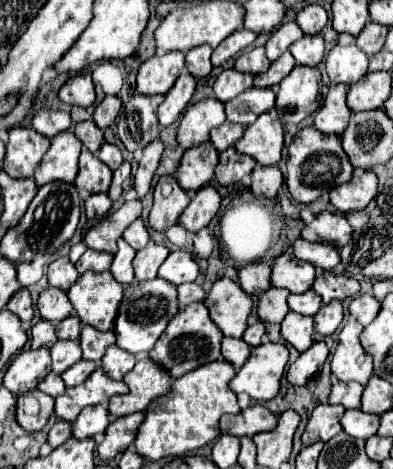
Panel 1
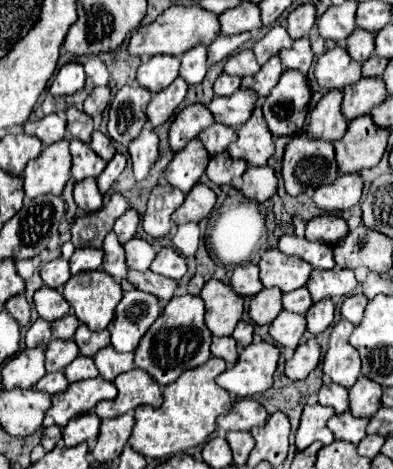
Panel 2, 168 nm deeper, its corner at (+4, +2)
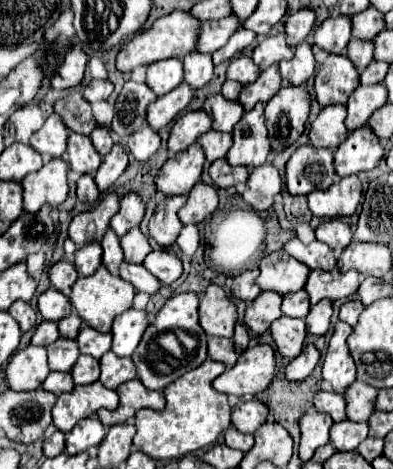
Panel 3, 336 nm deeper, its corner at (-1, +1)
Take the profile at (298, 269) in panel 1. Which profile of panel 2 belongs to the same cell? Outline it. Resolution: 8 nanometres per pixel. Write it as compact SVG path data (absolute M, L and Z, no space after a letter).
M273 248L261 256L259 270L265 288L277 286L281 292L293 292L307 284L313 268L311 264L305 264L305 260L285 256L281 250Z

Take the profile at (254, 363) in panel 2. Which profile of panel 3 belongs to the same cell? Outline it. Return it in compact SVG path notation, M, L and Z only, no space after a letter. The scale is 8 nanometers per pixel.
M256 345L256 347L246 349L238 357L236 365L224 371L212 383L212 387L220 393L236 395L236 397L258 395L270 385L274 377L274 369L276 369L276 357L274 357L272 347Z

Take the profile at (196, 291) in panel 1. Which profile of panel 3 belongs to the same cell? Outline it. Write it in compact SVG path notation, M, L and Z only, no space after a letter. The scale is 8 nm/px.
M122 263L122 269L118 273L120 277L124 277L128 283L132 283L138 291L146 291L146 293L156 293L160 289L160 281L148 273L148 269L144 269L142 265L134 265L134 263Z

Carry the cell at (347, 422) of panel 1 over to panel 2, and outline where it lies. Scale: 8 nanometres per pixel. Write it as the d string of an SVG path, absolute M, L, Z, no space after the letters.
M351 412L335 414L327 426L335 434L337 440L347 440L351 444L359 444L359 440L365 438L365 428L367 428L367 418L357 418Z

